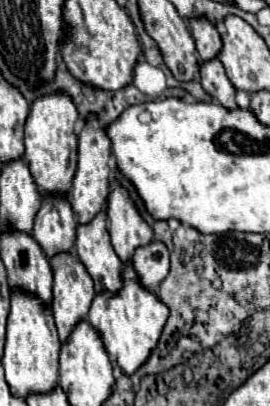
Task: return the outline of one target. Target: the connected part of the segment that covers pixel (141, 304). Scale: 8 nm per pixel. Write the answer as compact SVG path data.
M126 264L122 278L124 278L124 286L118 294L108 294L108 292L96 294L96 298L90 306L88 322L100 334L104 350L116 358L116 364L120 366L120 370L124 374L134 374L140 366L146 364L150 352L158 344L158 338L162 334L162 328L164 328L170 312L158 300L158 296L154 296L144 286L140 286L140 282L136 280L136 274L132 270L132 264Z

